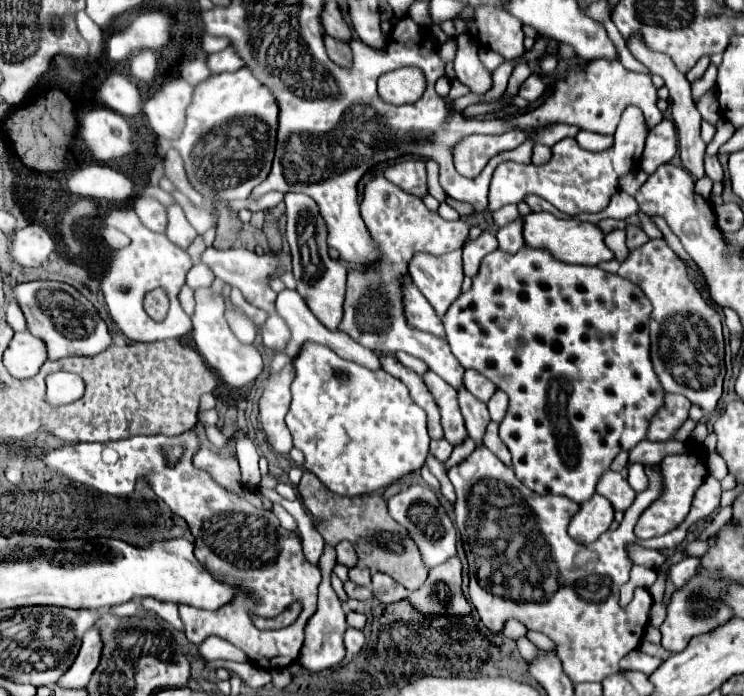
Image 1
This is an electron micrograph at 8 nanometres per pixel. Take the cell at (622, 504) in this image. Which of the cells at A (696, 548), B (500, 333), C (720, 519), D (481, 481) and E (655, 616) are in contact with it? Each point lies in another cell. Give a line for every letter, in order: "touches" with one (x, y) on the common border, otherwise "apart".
A: apart
B: touches (599, 480)
C: apart
D: touches (632, 502)
E: apart

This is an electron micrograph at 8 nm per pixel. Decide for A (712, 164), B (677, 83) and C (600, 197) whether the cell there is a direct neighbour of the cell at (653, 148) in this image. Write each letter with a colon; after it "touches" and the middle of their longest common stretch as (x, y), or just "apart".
A: apart
B: touches (676, 134)
C: touches (644, 147)

